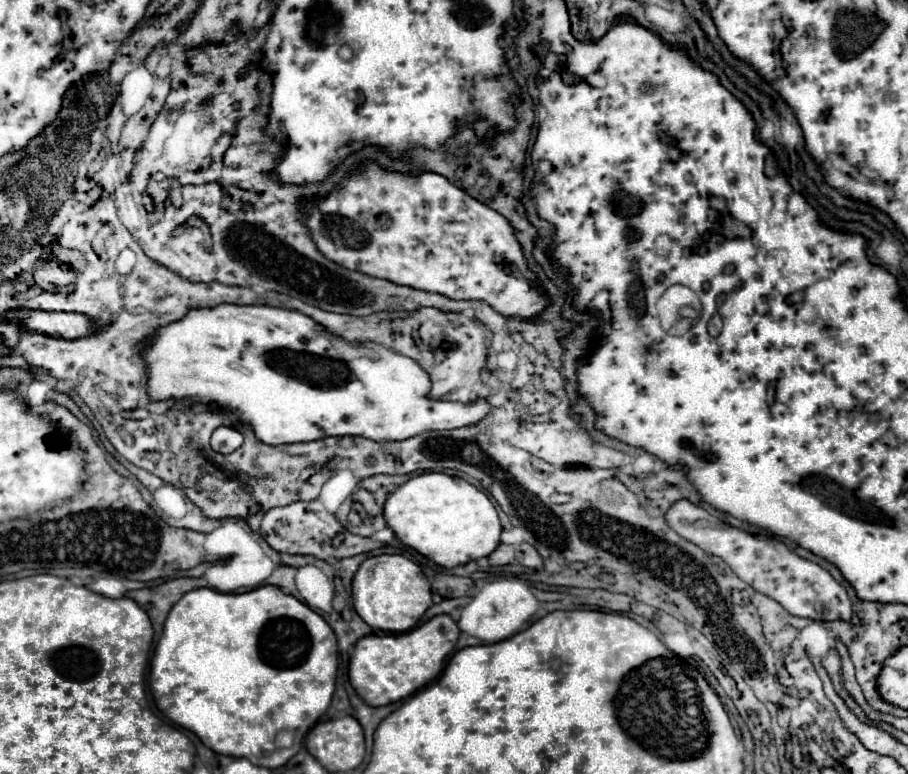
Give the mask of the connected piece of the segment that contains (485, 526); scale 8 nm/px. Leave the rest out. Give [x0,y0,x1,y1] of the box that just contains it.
[384,473,502,569]

